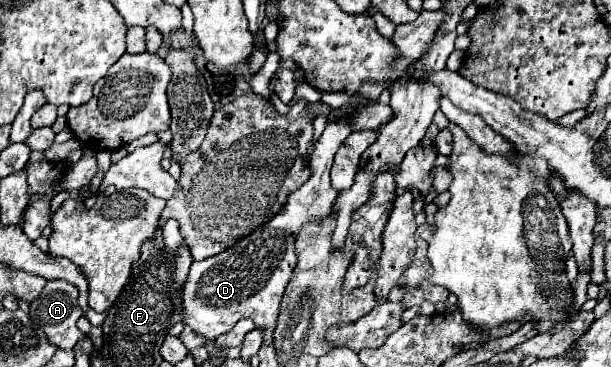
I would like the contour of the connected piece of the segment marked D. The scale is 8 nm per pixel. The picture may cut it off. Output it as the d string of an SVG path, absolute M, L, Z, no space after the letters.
M370 82L362 84L358 90L360 102L350 104L348 108L344 108L344 114L332 118L326 124L326 130L316 140L316 148L312 152L312 170L314 170L312 178L300 190L288 196L288 206L284 206L284 210L280 210L280 214L276 214L276 218L272 218L268 226L262 226L260 230L252 232L248 238L242 238L230 250L224 250L200 262L192 262L192 270L188 274L188 282L184 284L184 294L182 294L184 324L190 324L198 334L204 334L208 340L216 340L220 334L226 334L240 318L252 318L264 334L262 344L264 346L272 344L272 332L276 326L280 300L296 266L296 252L294 252L296 234L300 232L300 226L326 218L332 212L332 204L338 192L332 190L328 182L328 174L340 142L344 142L344 138L352 132L346 120L360 106L376 102L384 88L386 86L382 84L370 84Z

